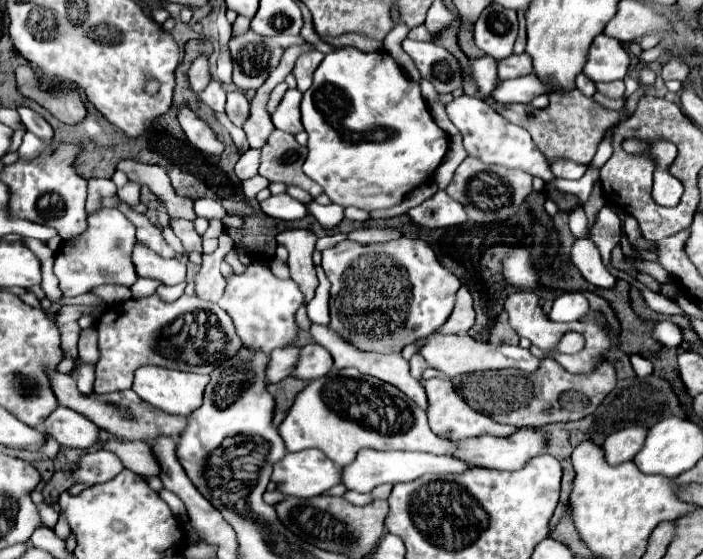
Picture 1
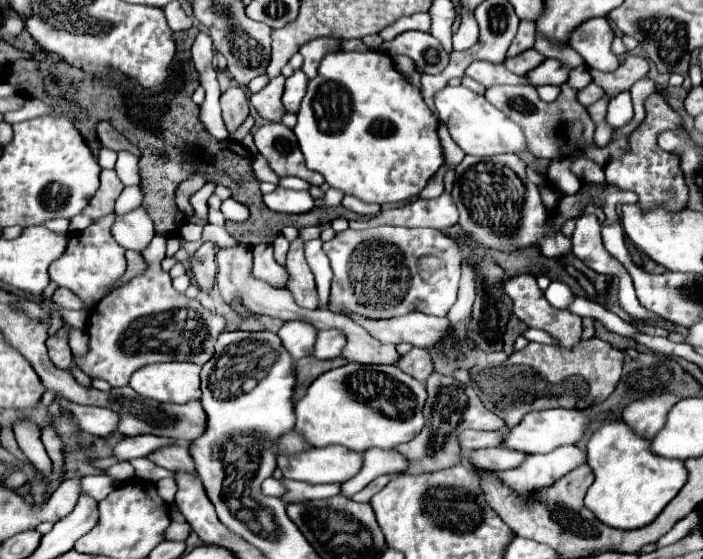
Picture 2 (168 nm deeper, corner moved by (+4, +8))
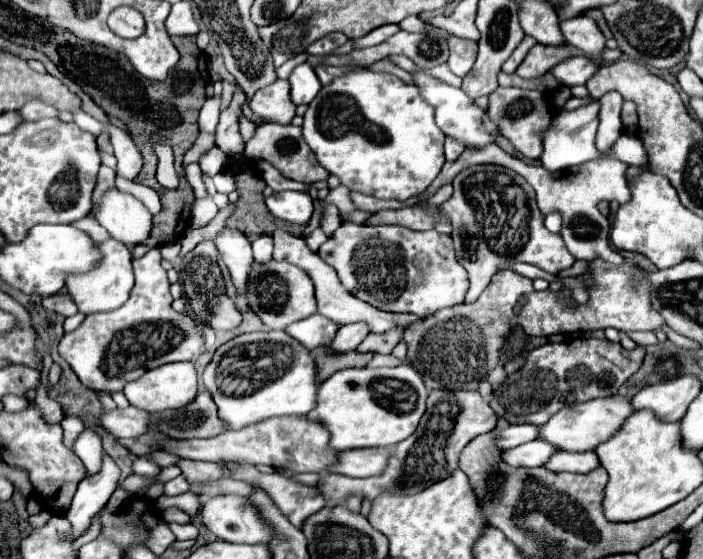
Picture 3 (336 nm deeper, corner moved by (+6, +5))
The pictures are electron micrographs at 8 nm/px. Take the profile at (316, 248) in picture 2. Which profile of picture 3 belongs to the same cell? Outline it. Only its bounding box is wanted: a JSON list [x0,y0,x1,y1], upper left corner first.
[307,228,327,252]

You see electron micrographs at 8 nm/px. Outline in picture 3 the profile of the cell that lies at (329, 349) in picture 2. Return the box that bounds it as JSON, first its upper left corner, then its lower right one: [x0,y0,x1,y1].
[329,322,367,354]

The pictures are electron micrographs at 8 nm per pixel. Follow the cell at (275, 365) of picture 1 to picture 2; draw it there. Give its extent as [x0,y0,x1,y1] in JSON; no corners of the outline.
[277,321,317,361]

